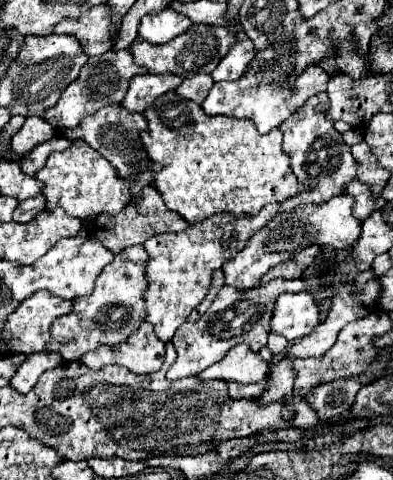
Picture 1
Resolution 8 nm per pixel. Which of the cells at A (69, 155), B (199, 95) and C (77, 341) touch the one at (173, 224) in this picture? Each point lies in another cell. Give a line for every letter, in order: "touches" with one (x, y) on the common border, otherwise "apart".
A: touches (110, 213)
B: apart
C: touches (128, 246)

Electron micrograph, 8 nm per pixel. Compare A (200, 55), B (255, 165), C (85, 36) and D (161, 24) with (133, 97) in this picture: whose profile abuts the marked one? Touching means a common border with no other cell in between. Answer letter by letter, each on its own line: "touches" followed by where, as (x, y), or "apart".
A: touches (165, 73)
B: touches (156, 99)
C: apart
D: apart

